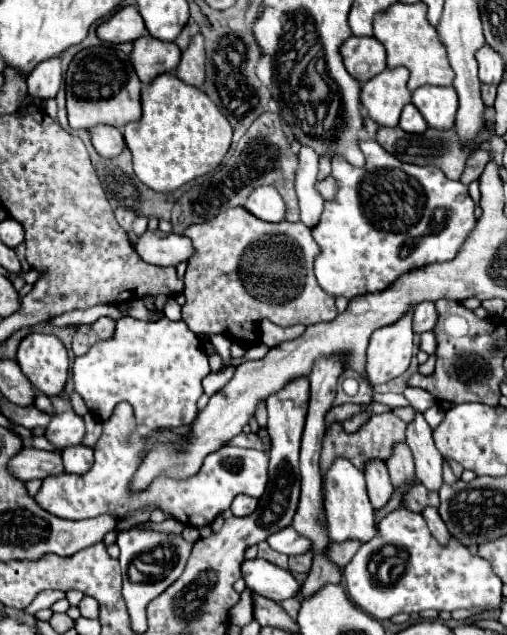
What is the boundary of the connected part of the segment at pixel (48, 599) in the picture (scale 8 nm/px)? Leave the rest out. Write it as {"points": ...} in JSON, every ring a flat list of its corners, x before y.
{"points":[[42,591,34,601,32,601,32,605,26,609,26,613,36,613,36,611,40,611,40,609,50,609,58,599,64,599,66,597,66,593,62,593,62,591]]}

